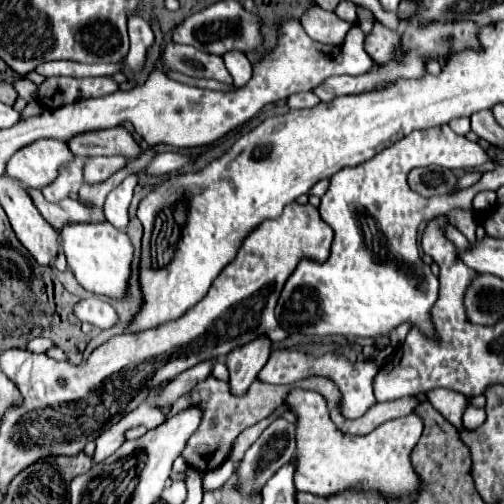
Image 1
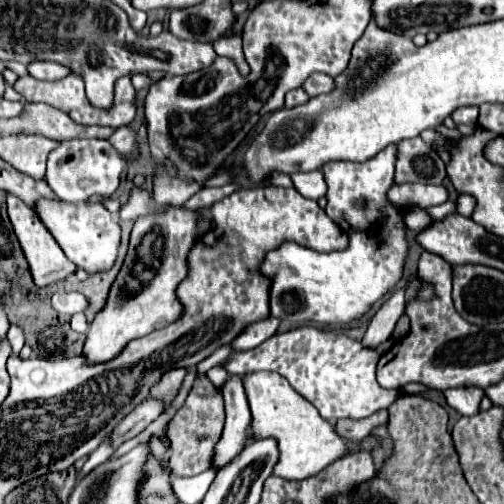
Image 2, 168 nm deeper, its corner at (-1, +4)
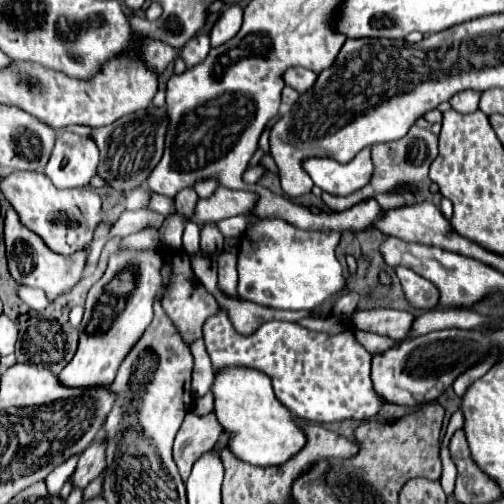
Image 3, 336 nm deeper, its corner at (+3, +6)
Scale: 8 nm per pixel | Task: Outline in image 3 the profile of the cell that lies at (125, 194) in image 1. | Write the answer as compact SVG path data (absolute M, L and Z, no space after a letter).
M151 193L151 203L149 203L149 209L161 213L161 215L171 215L175 211L175 205L173 205L173 199L167 199L163 195L155 195Z

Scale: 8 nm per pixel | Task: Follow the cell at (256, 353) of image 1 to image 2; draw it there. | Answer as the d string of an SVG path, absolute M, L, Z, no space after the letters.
M229 375L225 385L221 387L223 399L225 399L225 429L223 437L215 447L215 457L213 457L213 469L221 469L229 459L233 459L241 447L247 443L247 429L251 423L251 411L243 387L243 377L241 375Z

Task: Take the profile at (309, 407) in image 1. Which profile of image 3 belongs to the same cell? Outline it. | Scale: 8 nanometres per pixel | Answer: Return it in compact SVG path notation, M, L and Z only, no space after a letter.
M221 367L221 369L215 371L215 381L211 385L211 393L213 393L213 401L215 401L215 415L217 415L217 421L223 429L227 447L241 461L245 461L249 465L259 465L259 467L283 465L285 461L289 461L289 457L293 457L299 449L303 449L305 435L299 429L299 425L295 423L289 409L285 409L273 397L271 379L265 373L261 373L257 369L251 369L251 367Z

